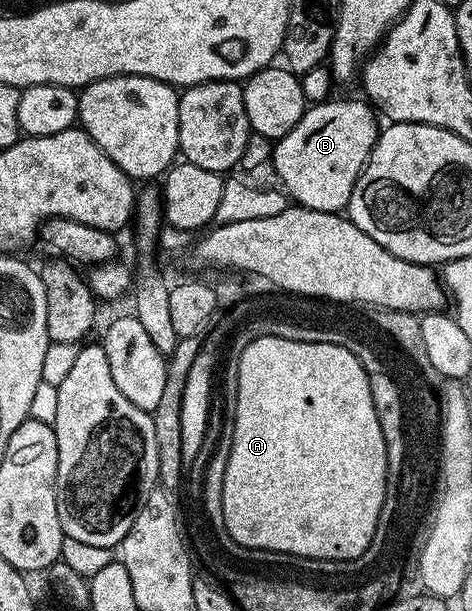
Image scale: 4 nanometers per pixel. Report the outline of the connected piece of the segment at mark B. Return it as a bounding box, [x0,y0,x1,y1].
[273,100,381,213]

